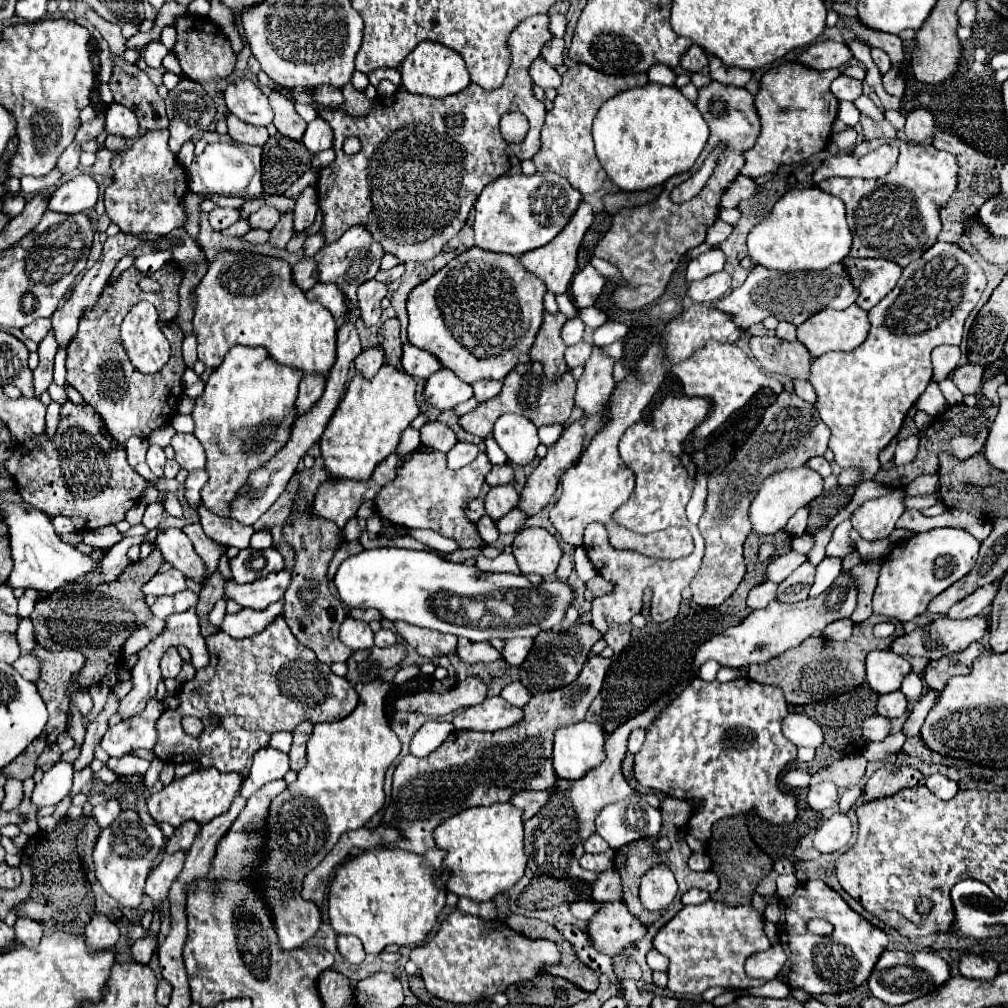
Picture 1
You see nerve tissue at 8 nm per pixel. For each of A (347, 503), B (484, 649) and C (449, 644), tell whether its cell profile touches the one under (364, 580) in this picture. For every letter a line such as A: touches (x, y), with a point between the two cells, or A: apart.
A: apart
B: touches (473, 641)
C: touches (425, 628)

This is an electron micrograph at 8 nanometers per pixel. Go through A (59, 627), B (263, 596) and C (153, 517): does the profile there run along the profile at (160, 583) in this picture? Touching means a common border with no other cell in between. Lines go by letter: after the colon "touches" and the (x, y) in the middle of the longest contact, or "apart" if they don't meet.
A: touches (146, 582)
B: apart
C: apart

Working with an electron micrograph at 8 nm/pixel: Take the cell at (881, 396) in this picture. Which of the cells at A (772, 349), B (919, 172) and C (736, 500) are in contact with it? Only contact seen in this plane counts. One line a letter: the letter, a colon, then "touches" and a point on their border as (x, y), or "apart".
A: touches (809, 369)
B: touches (921, 255)
C: touches (824, 423)

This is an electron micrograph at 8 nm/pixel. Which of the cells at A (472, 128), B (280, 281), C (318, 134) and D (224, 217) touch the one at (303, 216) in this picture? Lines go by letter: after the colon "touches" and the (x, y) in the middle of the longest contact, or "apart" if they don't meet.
A: touches (317, 195)
B: apart
C: apart
D: apart

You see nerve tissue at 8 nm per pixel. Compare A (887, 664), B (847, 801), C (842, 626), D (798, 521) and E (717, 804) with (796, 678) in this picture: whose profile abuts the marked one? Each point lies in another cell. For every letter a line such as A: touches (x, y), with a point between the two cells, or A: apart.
A: touches (865, 667)
B: apart
C: touches (838, 640)
D: apart
E: touches (772, 685)

